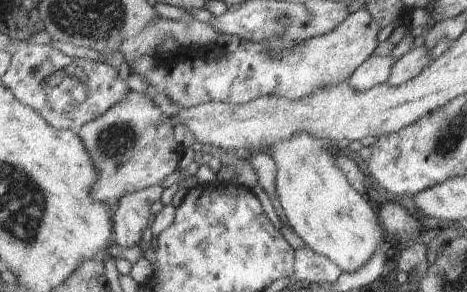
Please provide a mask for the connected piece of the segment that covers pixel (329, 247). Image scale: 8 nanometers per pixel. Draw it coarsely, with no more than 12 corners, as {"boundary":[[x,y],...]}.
{"boundary":[[295,134],[277,162],[283,218],[344,273],[380,249],[379,216],[328,140]]}

